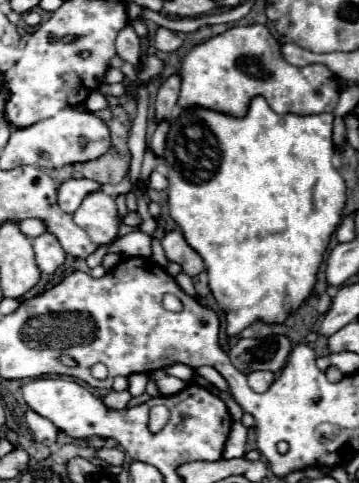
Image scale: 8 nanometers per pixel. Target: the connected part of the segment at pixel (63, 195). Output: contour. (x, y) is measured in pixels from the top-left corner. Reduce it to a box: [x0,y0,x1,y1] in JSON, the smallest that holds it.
[57,178,101,214]

